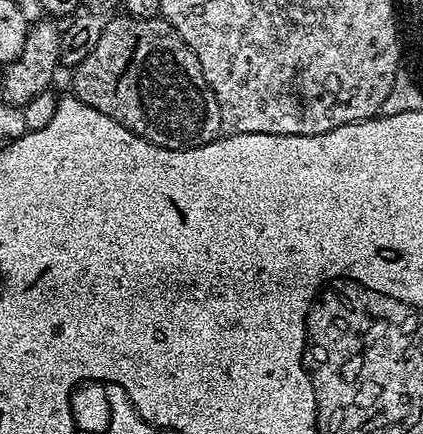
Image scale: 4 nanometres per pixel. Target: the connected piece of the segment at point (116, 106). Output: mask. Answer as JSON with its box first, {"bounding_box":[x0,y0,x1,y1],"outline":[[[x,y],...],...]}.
{"bounding_box":[71,17,222,150],"outline":[[[109,17],[105,27],[102,28],[102,34],[96,45],[94,45],[93,51],[71,71],[71,93],[75,94],[77,98],[81,98],[86,104],[90,104],[90,108],[98,108],[98,112],[102,112],[102,116],[110,116],[110,120],[118,120],[118,124],[122,124],[122,128],[134,132],[142,140],[146,140],[150,144],[161,146],[167,150],[189,150],[190,148],[198,148],[199,146],[205,146],[206,144],[216,141],[222,134],[220,109],[218,108],[218,100],[214,96],[210,84],[206,84],[206,76],[202,76],[202,64],[198,64],[198,56],[194,56],[194,52],[186,44],[186,40],[182,40],[182,36],[178,36],[178,32],[171,24],[165,22],[163,17],[123,17],[124,18]]]}

